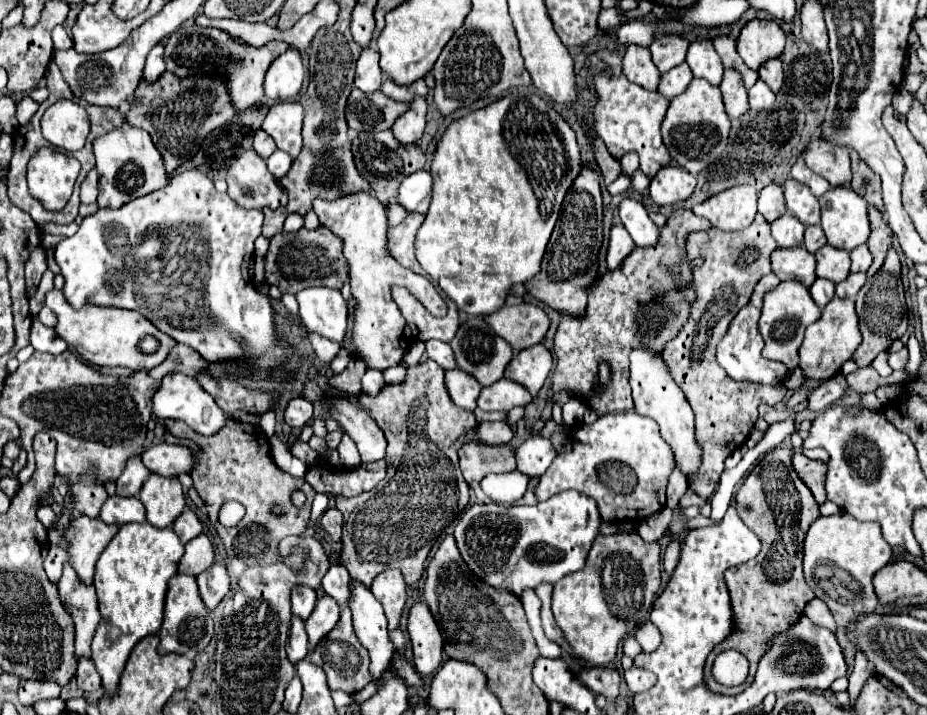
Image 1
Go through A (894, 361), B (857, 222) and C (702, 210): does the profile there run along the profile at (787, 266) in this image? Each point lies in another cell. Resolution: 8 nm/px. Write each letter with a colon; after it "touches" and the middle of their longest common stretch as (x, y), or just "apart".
A: apart
B: apart
C: apart

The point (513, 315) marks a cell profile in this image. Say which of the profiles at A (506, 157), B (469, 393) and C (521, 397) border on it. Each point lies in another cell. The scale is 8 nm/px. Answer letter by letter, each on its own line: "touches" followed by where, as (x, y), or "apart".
A: touches (494, 312)
B: apart
C: apart

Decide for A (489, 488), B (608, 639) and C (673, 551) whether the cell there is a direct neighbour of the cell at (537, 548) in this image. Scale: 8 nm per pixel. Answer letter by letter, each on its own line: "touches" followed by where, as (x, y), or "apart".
A: touches (504, 504)
B: touches (584, 562)
C: apart

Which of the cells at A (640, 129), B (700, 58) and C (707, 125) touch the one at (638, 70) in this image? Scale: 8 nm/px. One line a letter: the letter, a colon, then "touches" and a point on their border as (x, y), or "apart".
A: touches (638, 84)
B: apart
C: apart

